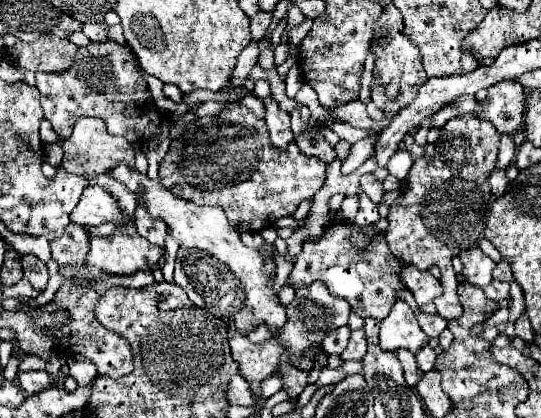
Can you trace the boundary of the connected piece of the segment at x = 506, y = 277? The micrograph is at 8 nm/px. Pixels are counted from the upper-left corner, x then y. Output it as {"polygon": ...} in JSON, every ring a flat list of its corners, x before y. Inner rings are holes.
{"polygon":[[502,258,496,266,496,272,494,272,494,278,496,280,504,280,504,282,510,282,512,280,512,270,510,270,510,262,506,258]]}

